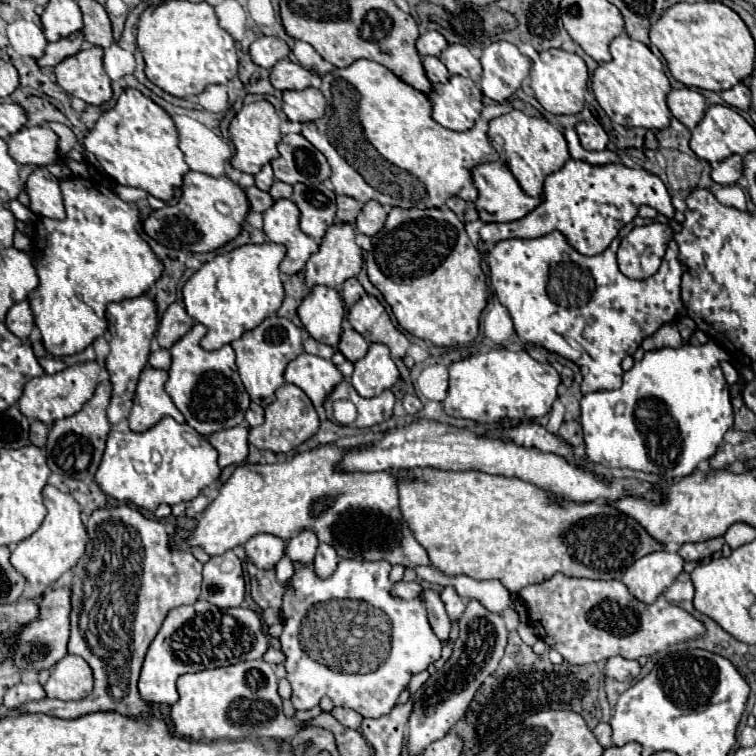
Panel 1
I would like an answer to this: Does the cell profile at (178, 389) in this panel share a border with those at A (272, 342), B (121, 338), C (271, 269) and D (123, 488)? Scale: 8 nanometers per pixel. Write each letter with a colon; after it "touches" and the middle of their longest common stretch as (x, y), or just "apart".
A: touches (238, 373)
B: apart
C: touches (204, 336)
D: touches (196, 430)

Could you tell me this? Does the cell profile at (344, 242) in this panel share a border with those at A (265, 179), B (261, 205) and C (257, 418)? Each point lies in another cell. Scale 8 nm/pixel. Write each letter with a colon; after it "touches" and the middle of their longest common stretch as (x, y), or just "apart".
A: apart
B: apart
C: apart

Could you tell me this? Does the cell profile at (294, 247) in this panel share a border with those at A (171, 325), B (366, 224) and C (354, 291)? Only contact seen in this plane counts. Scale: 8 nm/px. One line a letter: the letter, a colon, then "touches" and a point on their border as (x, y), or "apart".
A: apart
B: apart
C: apart

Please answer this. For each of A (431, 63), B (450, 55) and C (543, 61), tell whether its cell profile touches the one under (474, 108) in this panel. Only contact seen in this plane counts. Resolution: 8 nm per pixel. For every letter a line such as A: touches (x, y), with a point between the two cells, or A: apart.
A: touches (443, 81)
B: touches (466, 77)
C: apart

